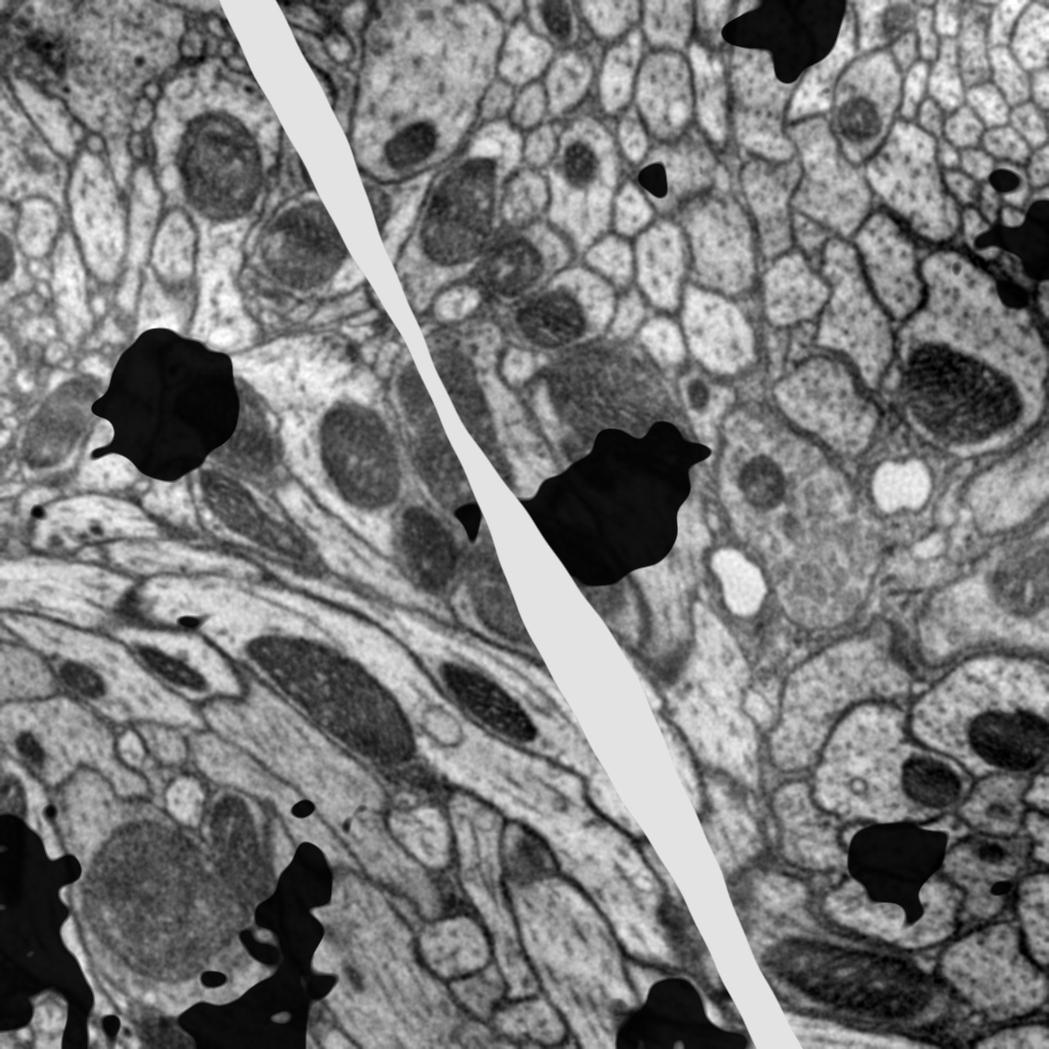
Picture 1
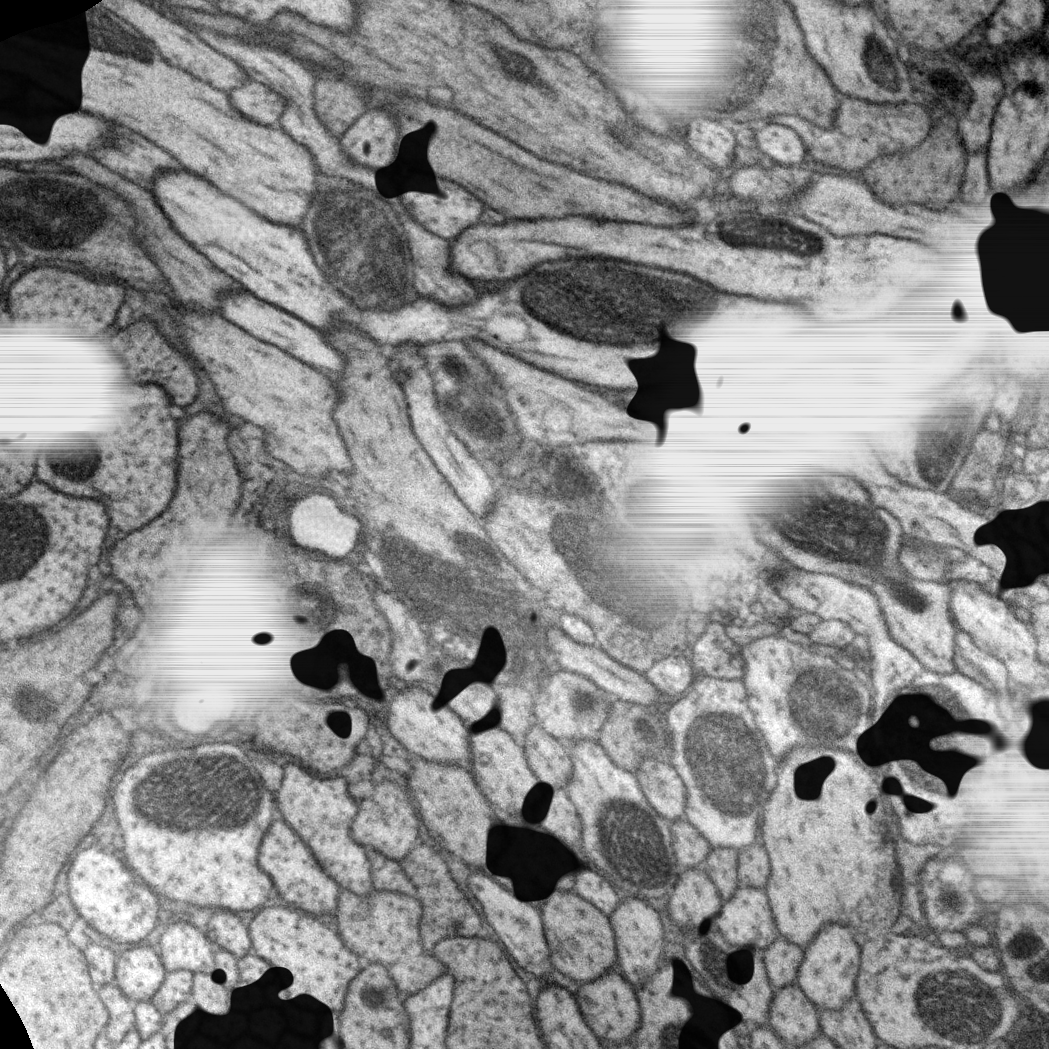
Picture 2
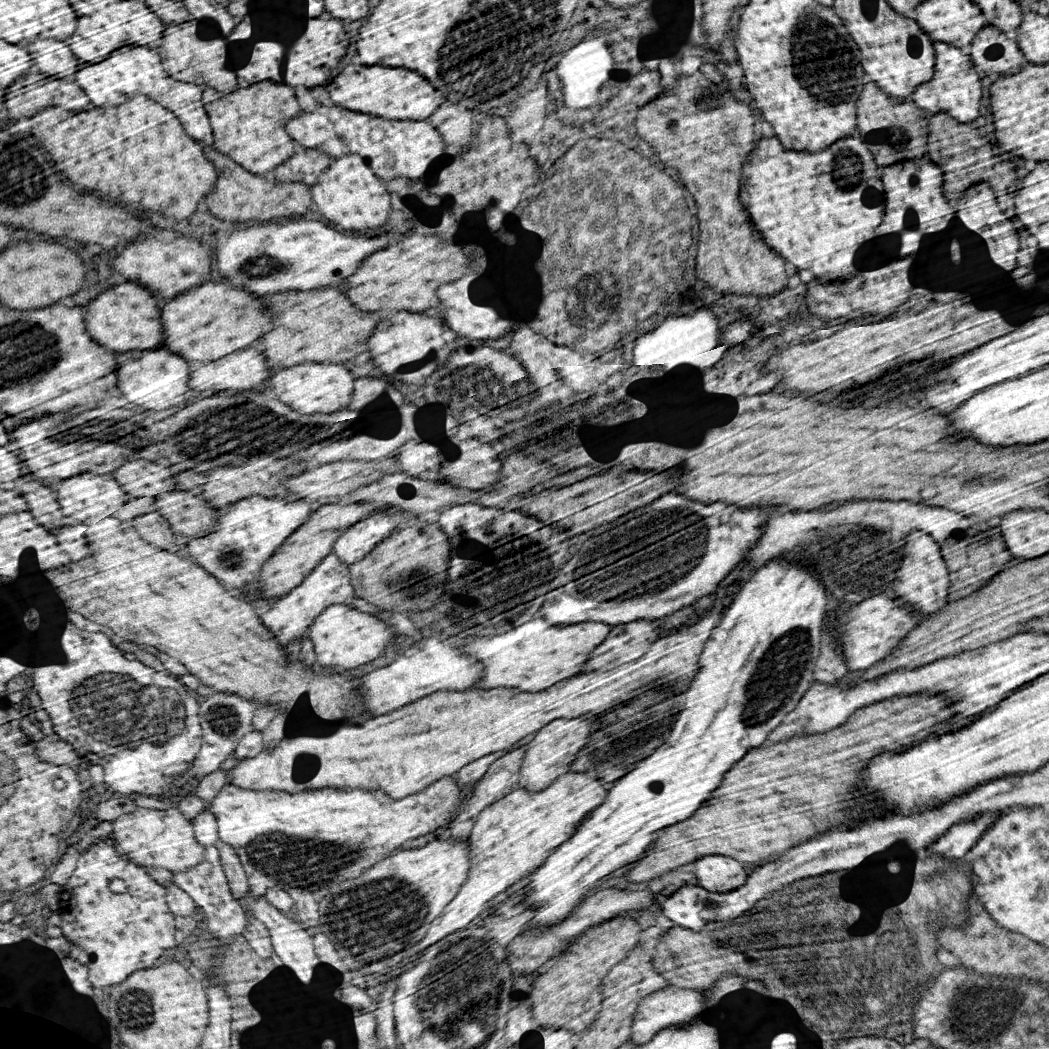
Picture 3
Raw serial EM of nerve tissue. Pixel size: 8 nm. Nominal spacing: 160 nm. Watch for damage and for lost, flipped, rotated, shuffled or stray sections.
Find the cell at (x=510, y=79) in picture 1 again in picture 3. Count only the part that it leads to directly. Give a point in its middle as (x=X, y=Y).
(x=95, y=499)

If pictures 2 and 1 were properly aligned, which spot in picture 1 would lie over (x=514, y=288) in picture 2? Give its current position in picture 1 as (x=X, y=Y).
(x=416, y=754)

